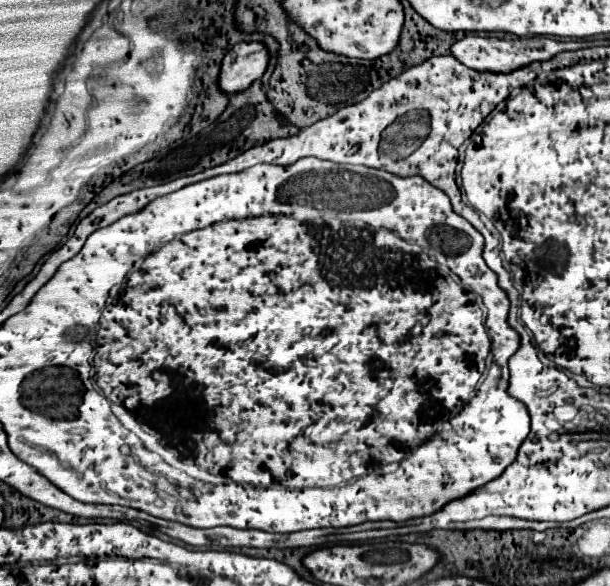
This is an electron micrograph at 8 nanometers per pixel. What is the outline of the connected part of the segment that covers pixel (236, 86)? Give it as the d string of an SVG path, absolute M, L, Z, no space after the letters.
M237 43L223 59L223 65L221 65L221 71L219 71L219 89L227 95L233 95L233 93L239 93L239 91L245 91L247 87L251 87L253 81L261 79L261 75L265 73L267 69L267 61L269 61L269 55L267 55L267 49L261 45L261 43Z

